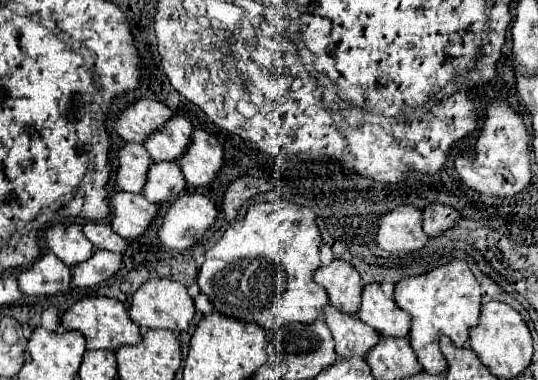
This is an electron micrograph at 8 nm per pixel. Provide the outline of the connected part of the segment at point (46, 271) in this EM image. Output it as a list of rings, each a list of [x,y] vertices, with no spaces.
[[[46,252],[30,268],[18,274],[20,290],[28,296],[54,296],[72,284],[72,270],[54,254]]]

